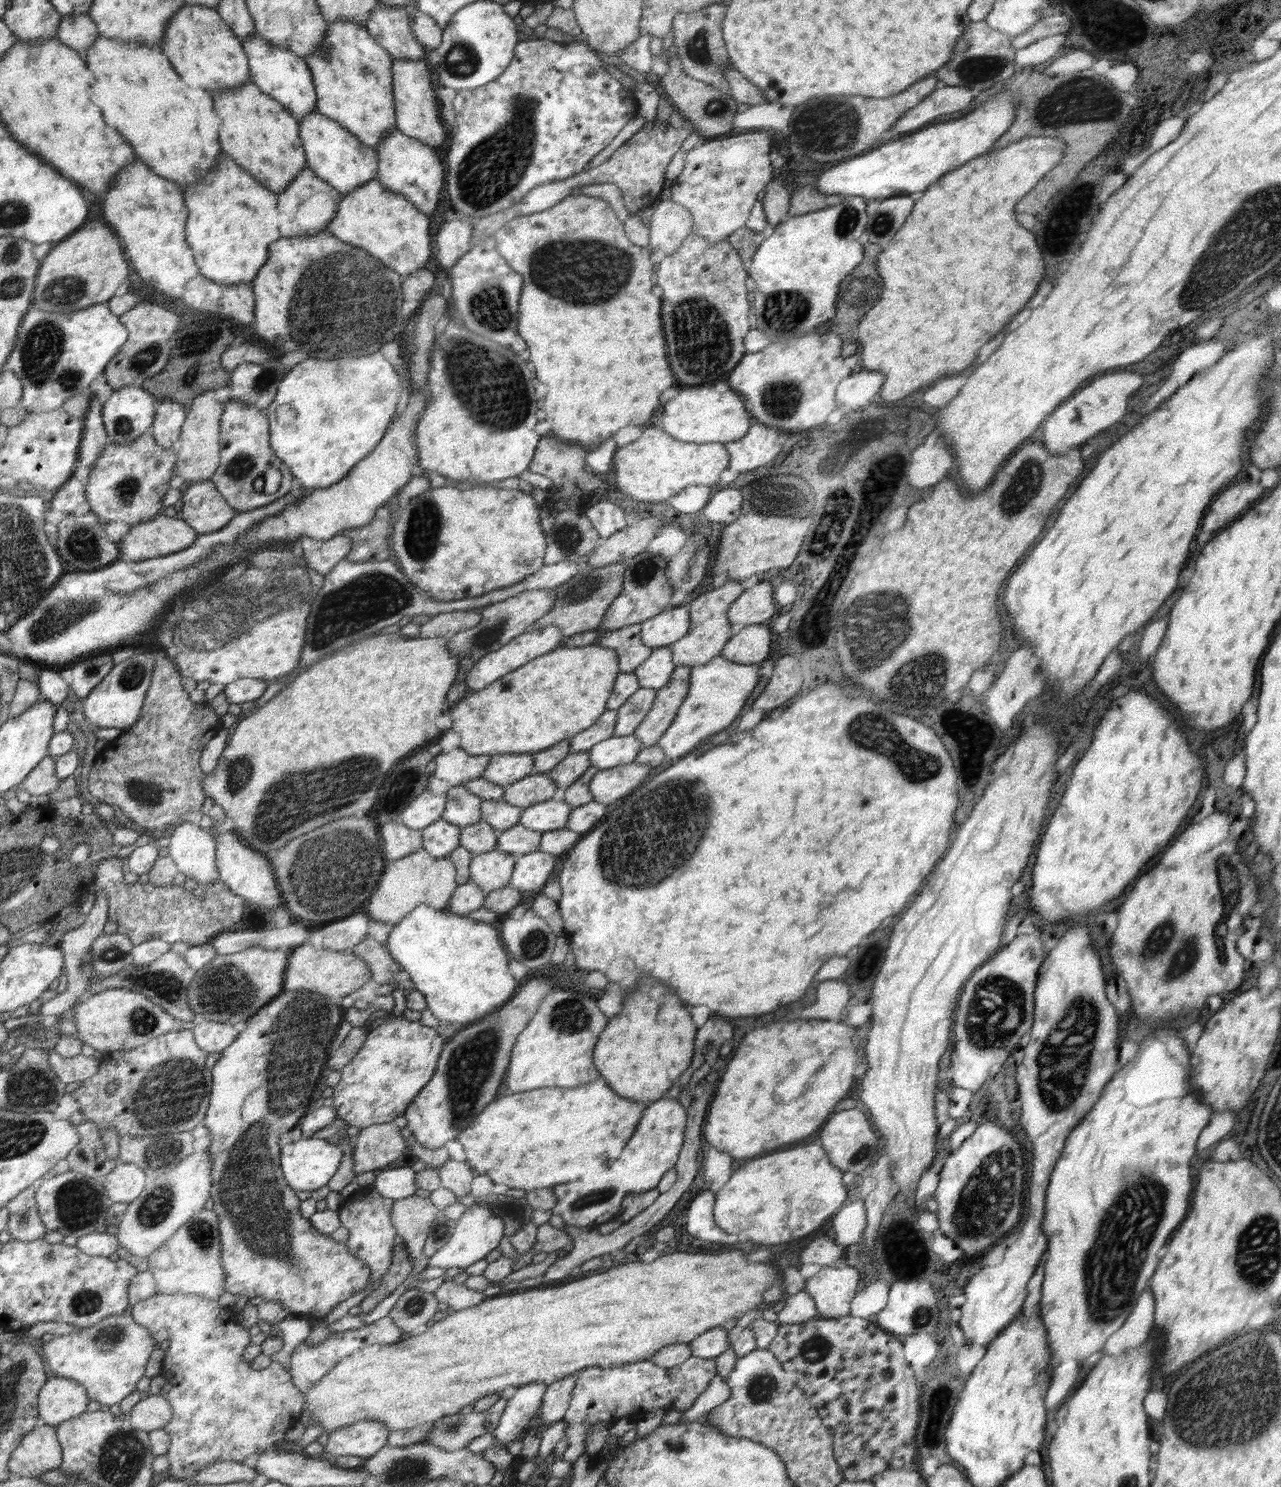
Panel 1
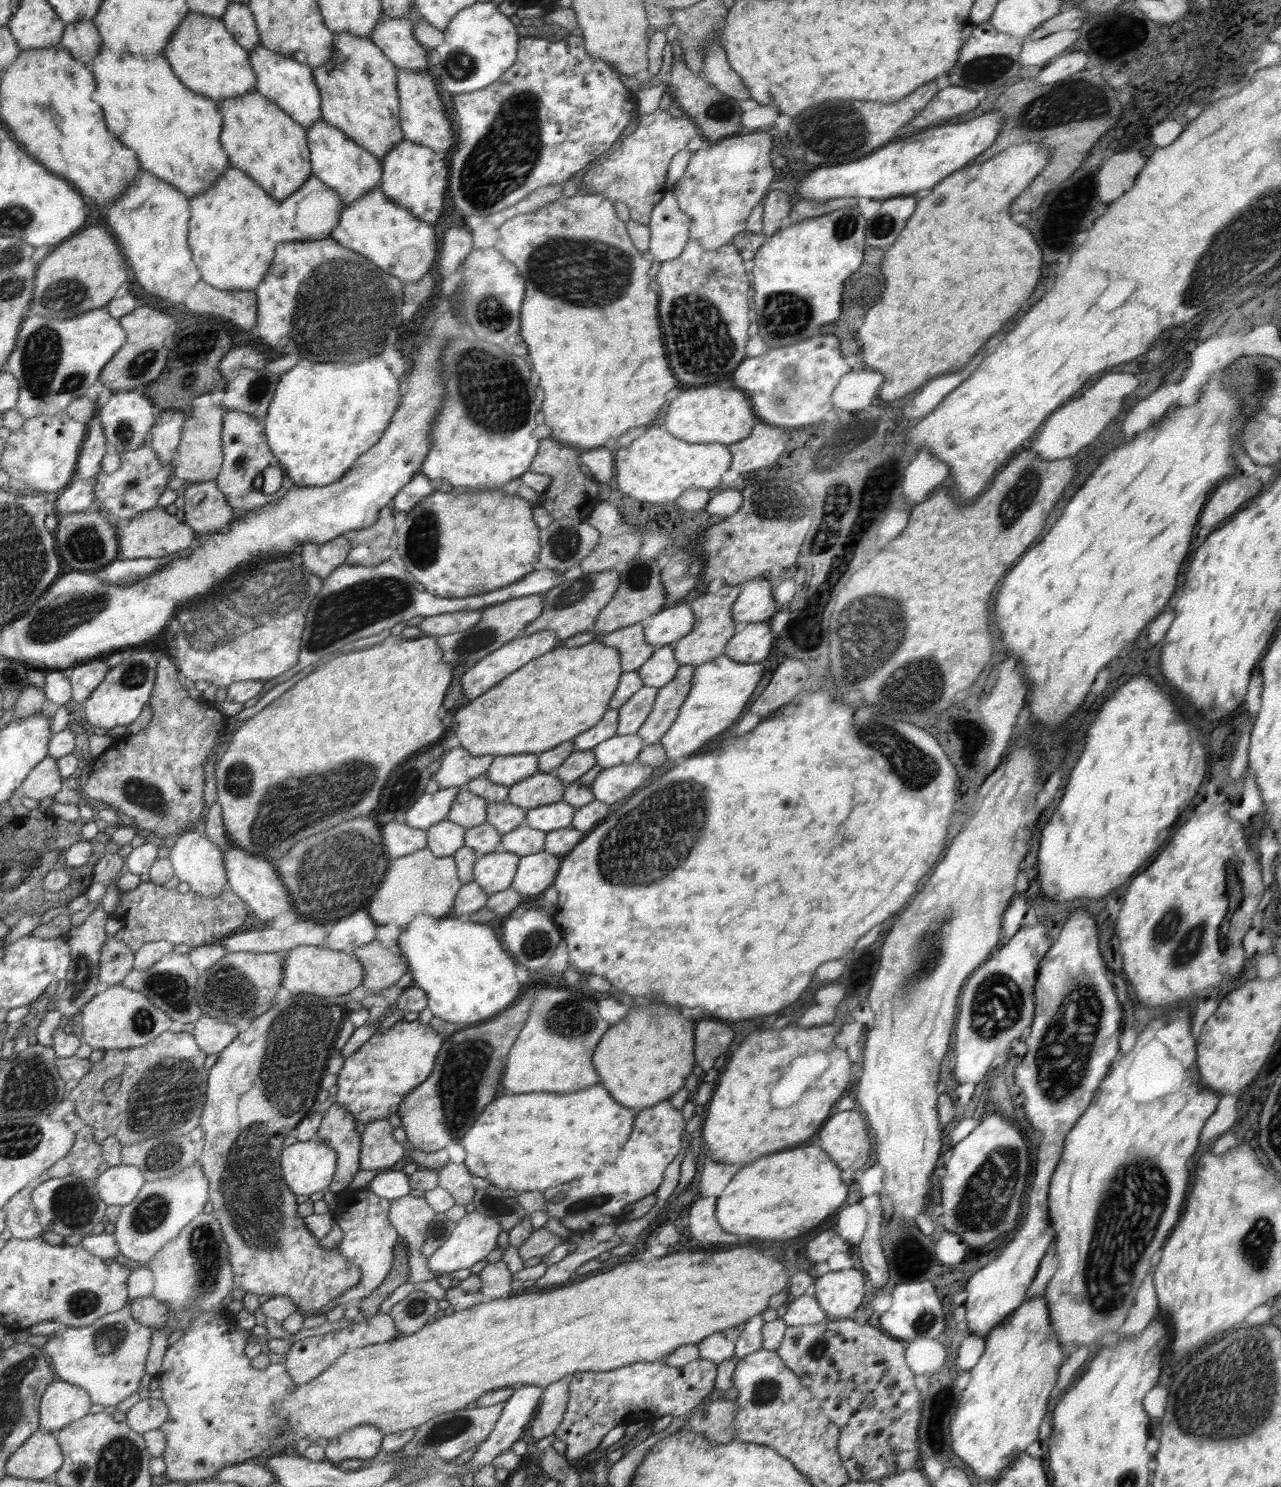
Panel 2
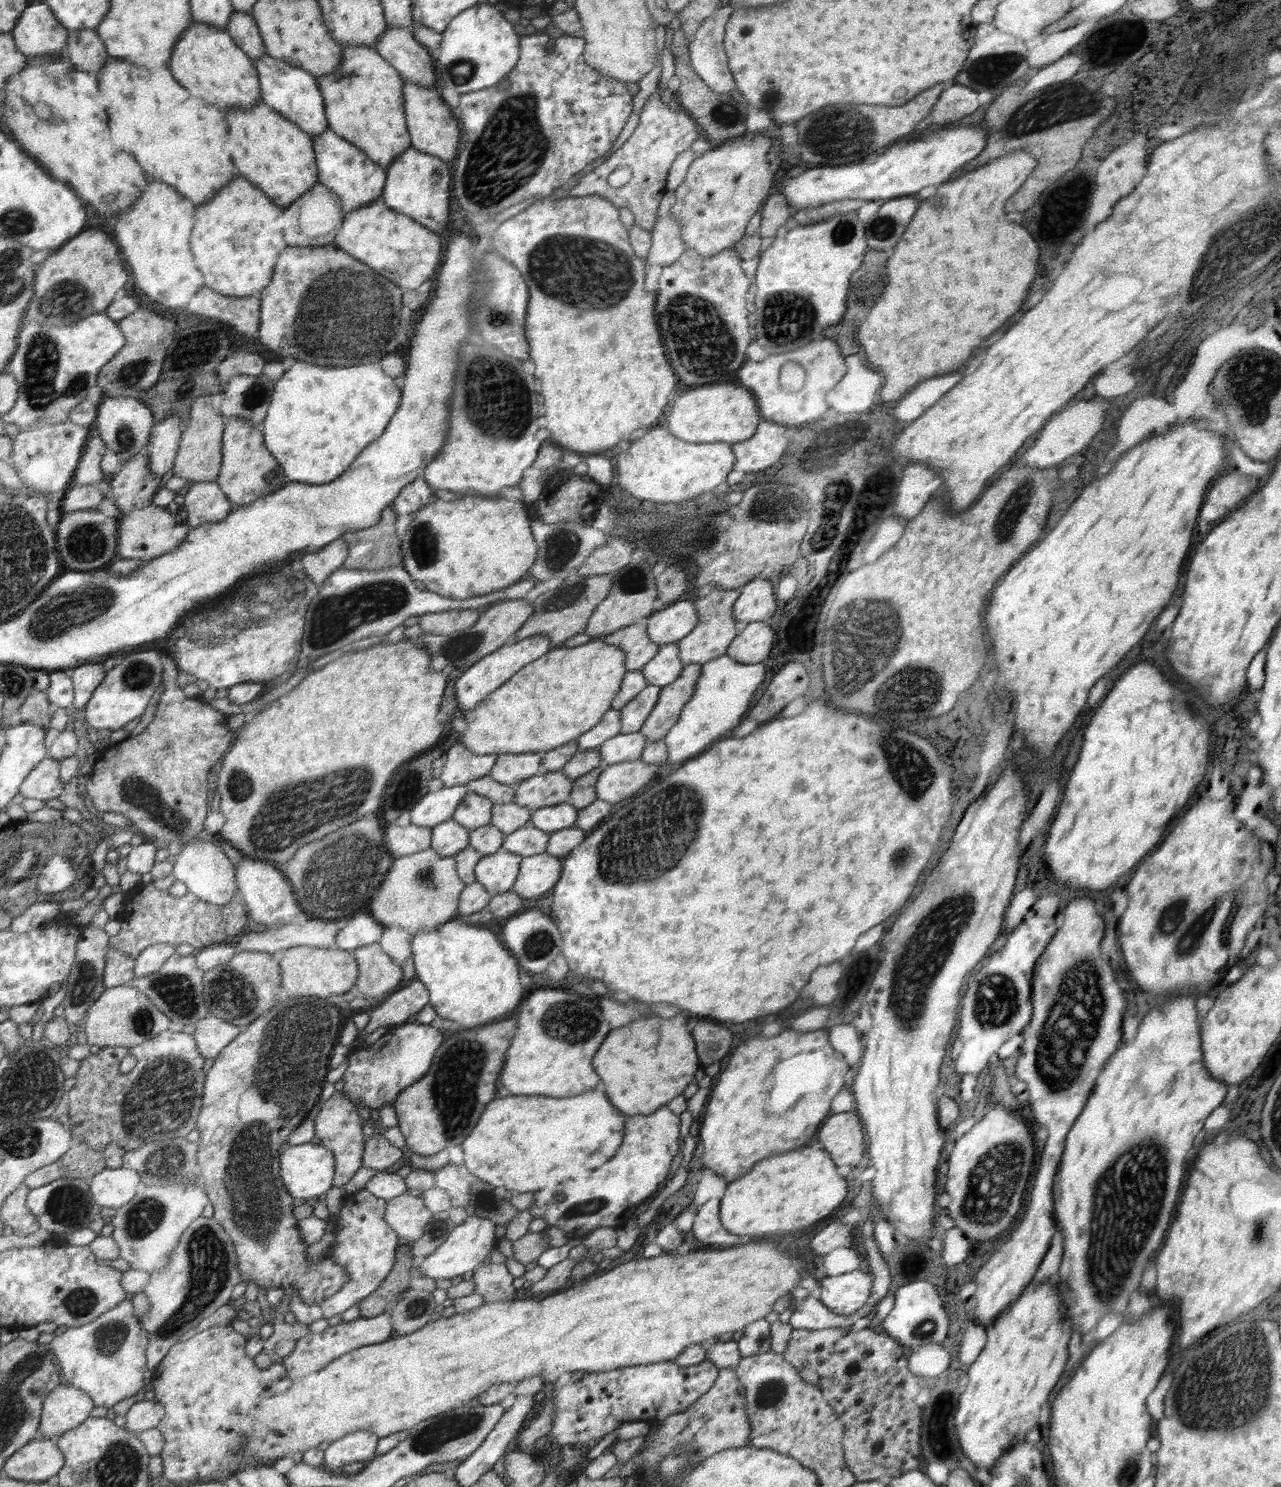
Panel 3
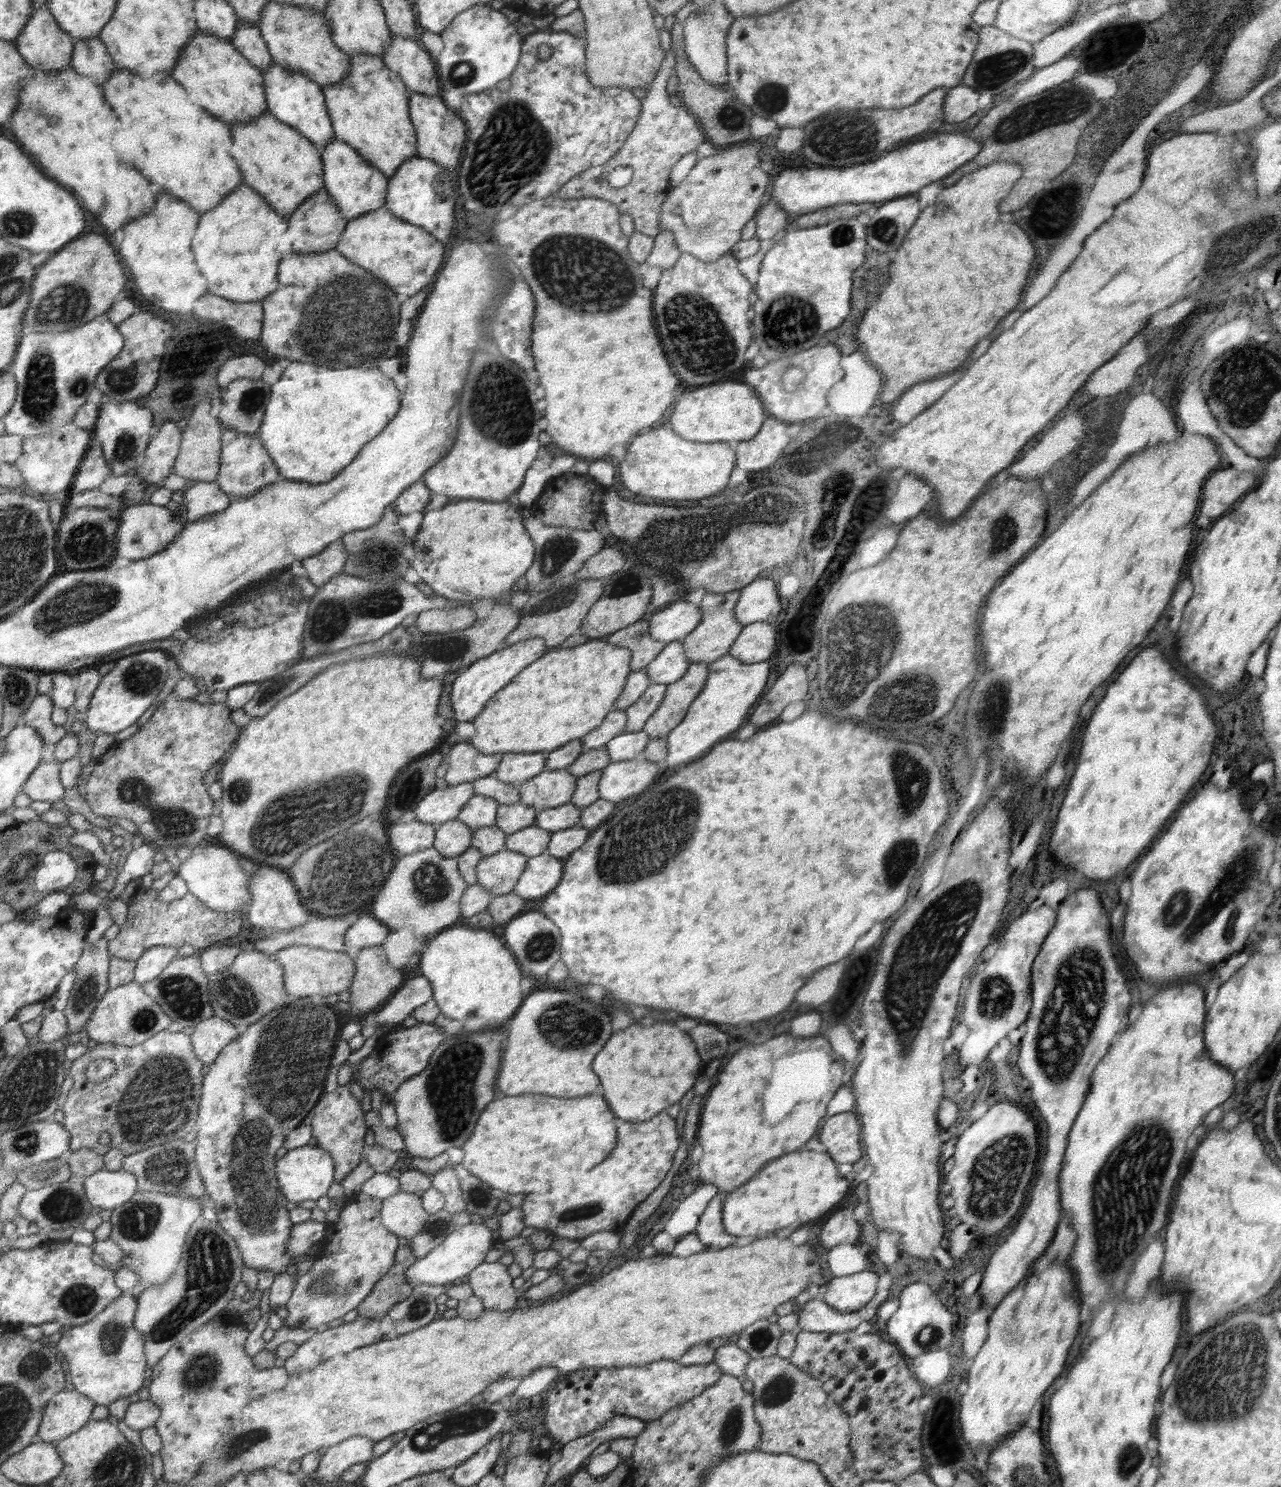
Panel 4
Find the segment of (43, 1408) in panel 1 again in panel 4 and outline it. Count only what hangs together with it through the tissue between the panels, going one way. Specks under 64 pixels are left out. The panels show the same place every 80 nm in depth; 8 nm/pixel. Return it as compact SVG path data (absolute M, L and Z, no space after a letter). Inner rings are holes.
M74 1388L63 1390L46 1406L36 1440L56 1443L77 1433L90 1420L94 1401Z

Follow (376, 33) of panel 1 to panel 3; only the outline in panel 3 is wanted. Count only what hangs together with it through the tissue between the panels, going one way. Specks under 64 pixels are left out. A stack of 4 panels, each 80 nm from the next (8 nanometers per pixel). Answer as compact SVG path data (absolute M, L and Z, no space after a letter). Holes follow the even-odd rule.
M390 28L380 36L374 48L406 82L422 88L434 88L434 66L428 52L412 38L407 28Z

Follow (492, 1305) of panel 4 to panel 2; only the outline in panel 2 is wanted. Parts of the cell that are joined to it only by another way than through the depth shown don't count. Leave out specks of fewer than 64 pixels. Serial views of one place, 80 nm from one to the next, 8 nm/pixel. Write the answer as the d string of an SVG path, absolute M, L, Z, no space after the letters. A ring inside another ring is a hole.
M506 1262L488 1263L478 1274L481 1280L480 1292L485 1296L485 1301L509 1298L512 1292L512 1273Z

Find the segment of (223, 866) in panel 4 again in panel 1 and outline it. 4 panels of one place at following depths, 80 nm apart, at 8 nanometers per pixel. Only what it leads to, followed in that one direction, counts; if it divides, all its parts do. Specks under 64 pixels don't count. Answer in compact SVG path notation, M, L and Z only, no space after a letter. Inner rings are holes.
M197 819L176 825L170 834L170 843L167 847L168 855L172 857L179 873L185 874L188 879L194 878L198 884L203 885L219 879L218 863L215 861L218 844L210 831L199 825Z

